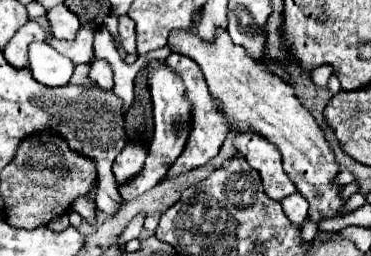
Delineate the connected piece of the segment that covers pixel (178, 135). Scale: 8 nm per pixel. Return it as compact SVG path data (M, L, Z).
M150 61L146 67L150 69L148 83L150 83L150 95L154 105L154 133L150 139L150 149L142 171L118 188L120 195L127 202L152 189L156 183L164 179L168 167L182 153L190 133L190 107L186 107L186 99L182 99L182 83L178 83L178 77L170 73L170 67L166 67L164 61Z

